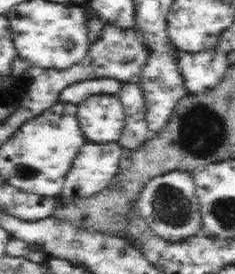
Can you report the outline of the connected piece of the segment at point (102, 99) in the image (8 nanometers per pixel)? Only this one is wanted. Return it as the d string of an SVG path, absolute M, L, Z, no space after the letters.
M116 94L92 95L87 101L77 104L77 117L86 139L97 144L118 142L125 129L125 112Z

